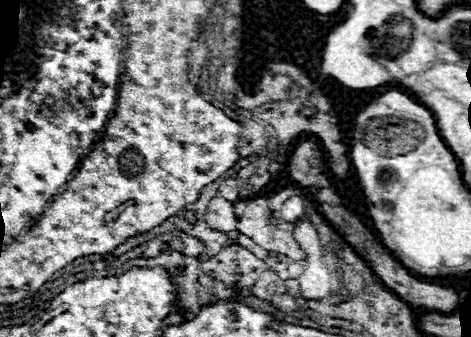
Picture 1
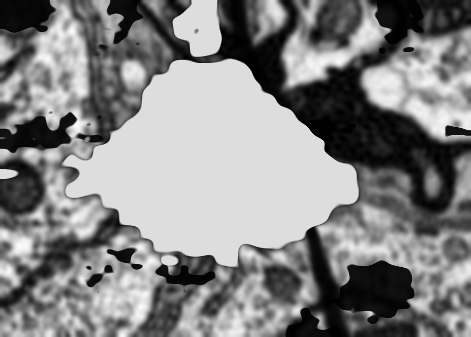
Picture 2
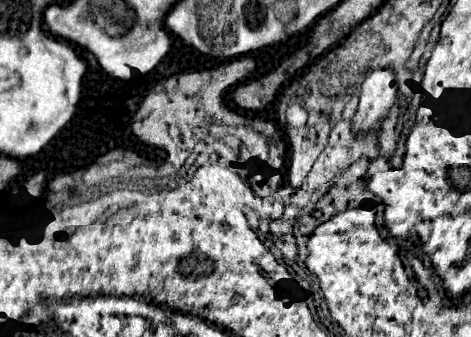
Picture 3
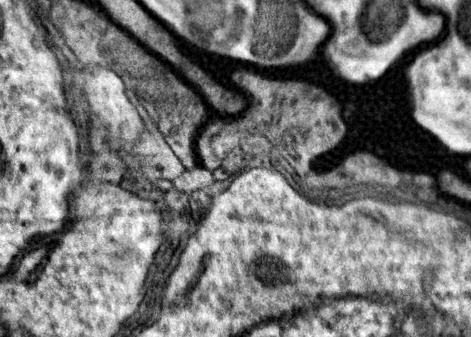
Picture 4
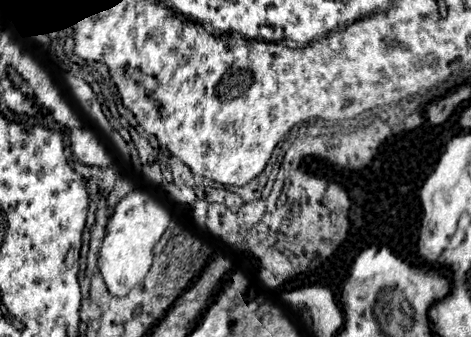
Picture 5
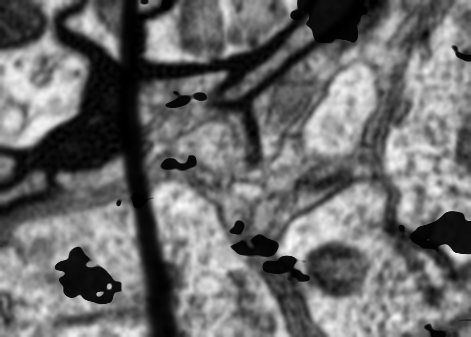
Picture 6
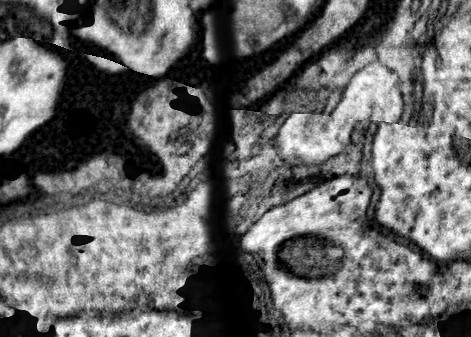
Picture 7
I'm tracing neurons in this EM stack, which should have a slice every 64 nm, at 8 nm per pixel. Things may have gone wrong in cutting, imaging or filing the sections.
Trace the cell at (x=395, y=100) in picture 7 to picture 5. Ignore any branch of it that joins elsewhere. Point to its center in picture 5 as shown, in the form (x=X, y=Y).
(x=139, y=220)

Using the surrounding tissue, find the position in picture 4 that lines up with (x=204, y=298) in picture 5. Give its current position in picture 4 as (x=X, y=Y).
(x=167, y=40)

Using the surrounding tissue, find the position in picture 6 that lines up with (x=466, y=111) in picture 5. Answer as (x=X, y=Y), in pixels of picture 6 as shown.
(x=6, y=173)

